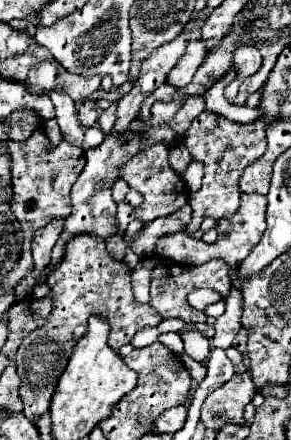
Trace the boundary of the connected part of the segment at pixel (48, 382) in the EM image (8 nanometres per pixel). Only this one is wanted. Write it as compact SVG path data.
M78 235L66 245L64 261L58 267L52 267L48 281L52 289L52 311L42 327L32 331L20 345L16 353L18 375L22 379L20 399L24 401L24 415L34 421L44 415L50 407L50 397L54 393L56 377L62 375L78 337L86 333L86 323L90 315L102 315L110 323L110 337L108 345L112 349L120 349L122 345L130 343L130 339L142 327L156 327L162 317L156 313L154 307L138 303L132 293L132 277L126 263L112 259L108 255L104 241Z

